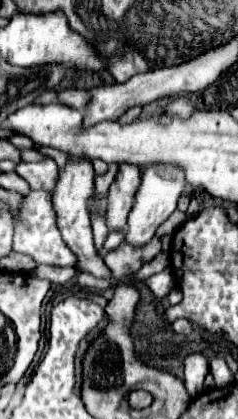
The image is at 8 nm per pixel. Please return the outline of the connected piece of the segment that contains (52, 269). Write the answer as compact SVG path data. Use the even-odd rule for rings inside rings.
M41 264L33 270L35 276L39 278L47 278L53 284L67 284L75 278L75 270L73 268L57 268L57 266L49 266L49 264Z

